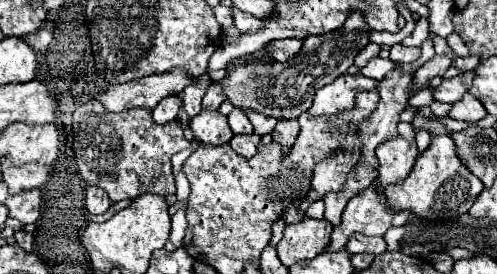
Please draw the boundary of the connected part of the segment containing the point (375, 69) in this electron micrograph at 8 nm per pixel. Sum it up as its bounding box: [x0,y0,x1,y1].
[360,56,394,82]

